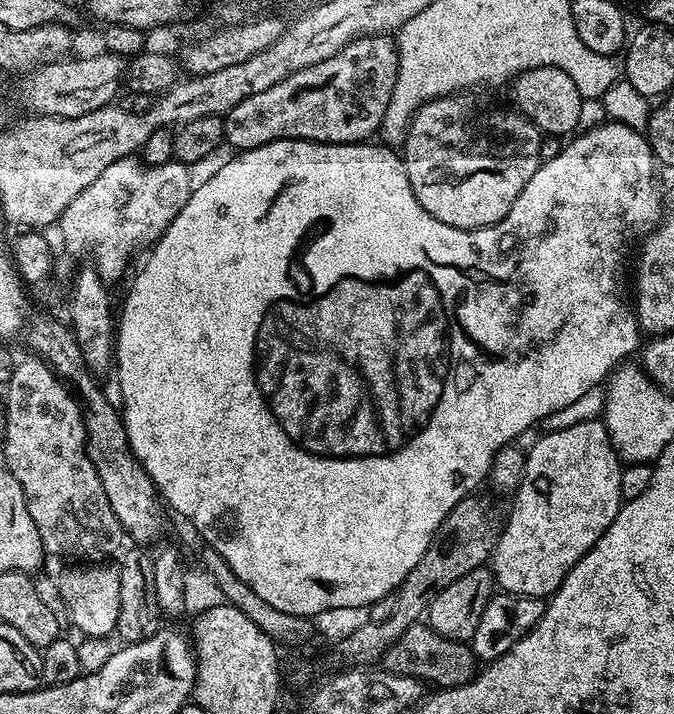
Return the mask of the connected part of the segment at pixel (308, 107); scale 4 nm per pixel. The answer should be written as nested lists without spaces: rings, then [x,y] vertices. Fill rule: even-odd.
[[[391,35],[360,36],[314,66],[290,74],[262,94],[254,94],[226,113],[224,138],[237,151],[248,151],[273,140],[312,140],[316,144],[359,144],[377,135],[398,76],[396,40]]]

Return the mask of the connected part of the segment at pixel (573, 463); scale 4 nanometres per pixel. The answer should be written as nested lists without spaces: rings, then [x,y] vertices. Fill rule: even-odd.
[[[599,419],[578,422],[577,425],[568,426],[562,430],[545,431],[534,447],[526,452],[524,457],[524,475],[519,477],[514,489],[516,501],[512,504],[512,513],[507,513],[504,530],[501,532],[496,548],[492,552],[490,567],[496,576],[497,585],[506,592],[513,592],[519,596],[535,596],[537,598],[551,597],[553,592],[559,590],[560,583],[564,581],[566,574],[570,574],[572,567],[594,547],[598,542],[598,538],[604,536],[604,532],[610,526],[610,522],[614,522],[622,503],[620,499],[621,467],[622,461],[616,454],[616,447],[612,445],[612,439],[608,436],[608,429],[604,427]]]

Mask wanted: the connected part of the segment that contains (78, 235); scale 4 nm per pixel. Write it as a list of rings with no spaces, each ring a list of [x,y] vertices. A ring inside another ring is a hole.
[[[125,158],[106,166],[56,221],[55,243],[60,243],[72,256],[89,252],[91,263],[103,281],[118,279],[128,259],[139,248],[147,249],[155,244],[182,206],[186,206],[193,190],[186,168],[186,164],[175,158],[164,164],[145,164],[136,158]]]

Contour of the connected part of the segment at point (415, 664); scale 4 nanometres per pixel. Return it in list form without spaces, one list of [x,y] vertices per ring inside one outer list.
[[[424,622],[410,626],[410,630],[386,650],[382,664],[387,671],[399,676],[413,676],[428,686],[436,684],[432,686],[437,689],[468,684],[478,671],[477,658],[467,643],[446,638]]]

